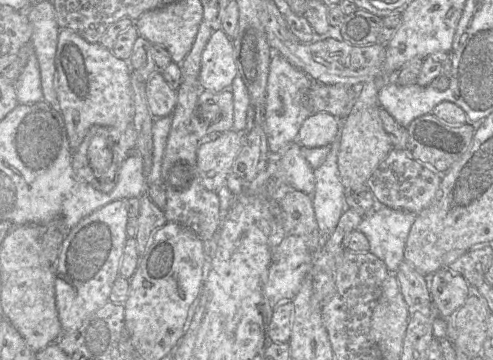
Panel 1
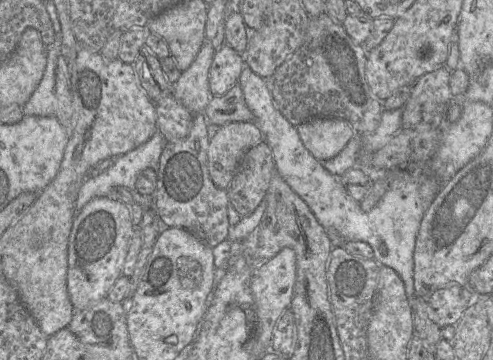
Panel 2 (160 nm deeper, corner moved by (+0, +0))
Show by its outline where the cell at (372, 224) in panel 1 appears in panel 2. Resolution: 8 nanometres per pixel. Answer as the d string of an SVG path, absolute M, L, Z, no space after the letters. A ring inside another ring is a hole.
M245 65L238 84L243 91L246 105L254 116L254 122L272 150L276 171L307 203L319 223L326 229L333 247L349 241L368 243L374 252L373 259L381 266L394 269L400 276L410 303L416 295L413 280L416 236L425 212L437 195L436 188L442 180L439 175L431 175L428 164L407 165L401 169L391 170L387 172L388 176L385 178L389 189L370 212L363 212L360 202L347 193L340 178L327 171L305 148L297 127L292 125L277 108L267 87L267 80ZM381 245L387 246L387 254L381 253Z

